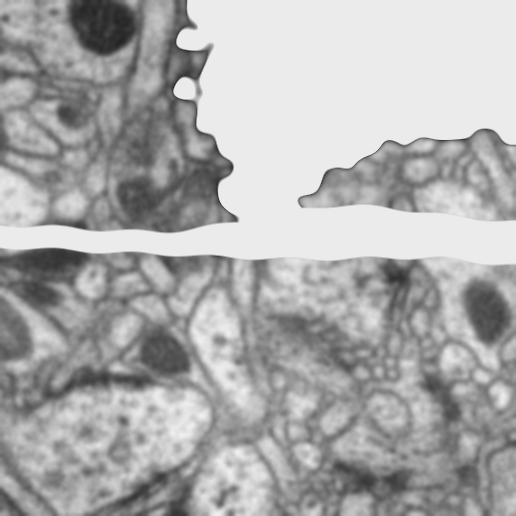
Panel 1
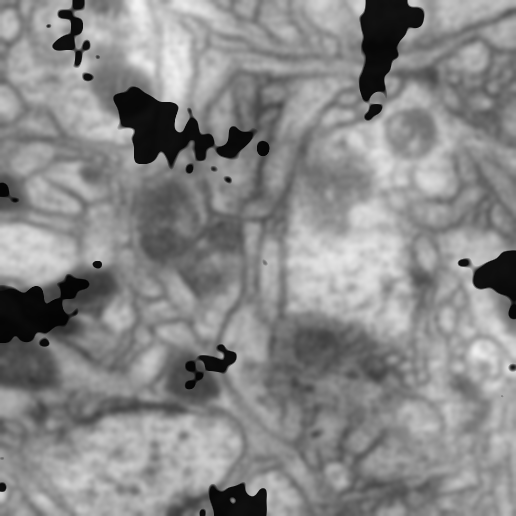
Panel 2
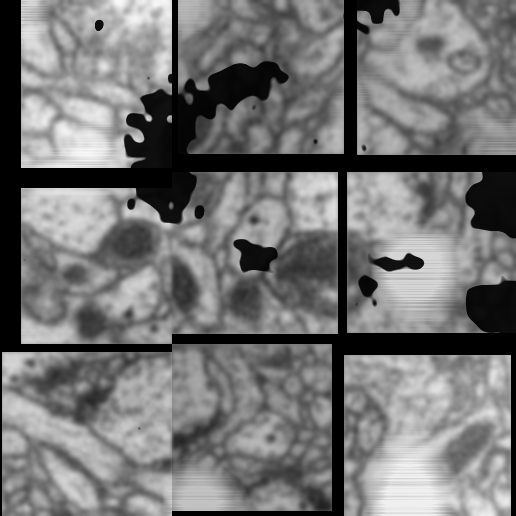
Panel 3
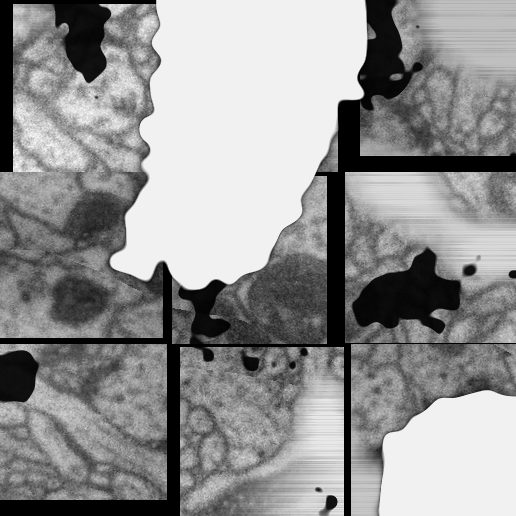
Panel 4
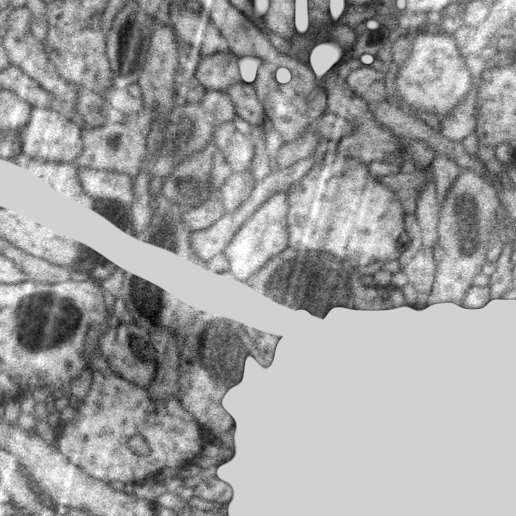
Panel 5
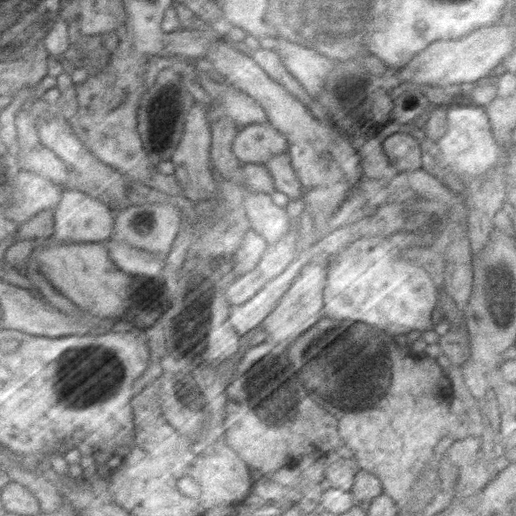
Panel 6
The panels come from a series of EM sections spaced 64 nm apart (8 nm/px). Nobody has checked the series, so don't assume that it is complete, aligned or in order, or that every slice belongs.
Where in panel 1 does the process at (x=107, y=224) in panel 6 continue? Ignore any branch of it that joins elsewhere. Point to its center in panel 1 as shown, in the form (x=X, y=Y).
(x=25, y=134)

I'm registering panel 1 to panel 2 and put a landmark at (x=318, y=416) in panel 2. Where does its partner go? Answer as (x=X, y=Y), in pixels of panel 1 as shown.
(x=287, y=396)

